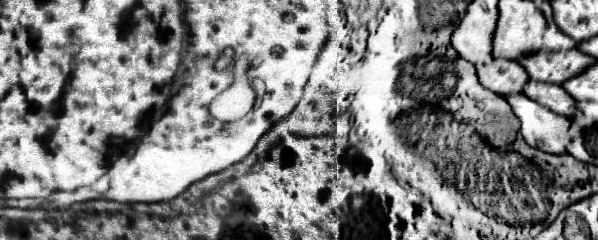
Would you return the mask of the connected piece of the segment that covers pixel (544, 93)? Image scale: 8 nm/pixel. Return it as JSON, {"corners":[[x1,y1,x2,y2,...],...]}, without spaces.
{"corners":[[531,81,531,85,527,87,527,97,531,97,535,103,547,107,553,113,565,115,565,117,575,117,575,113,579,111,577,101,563,89,557,85,539,85,535,81]]}

